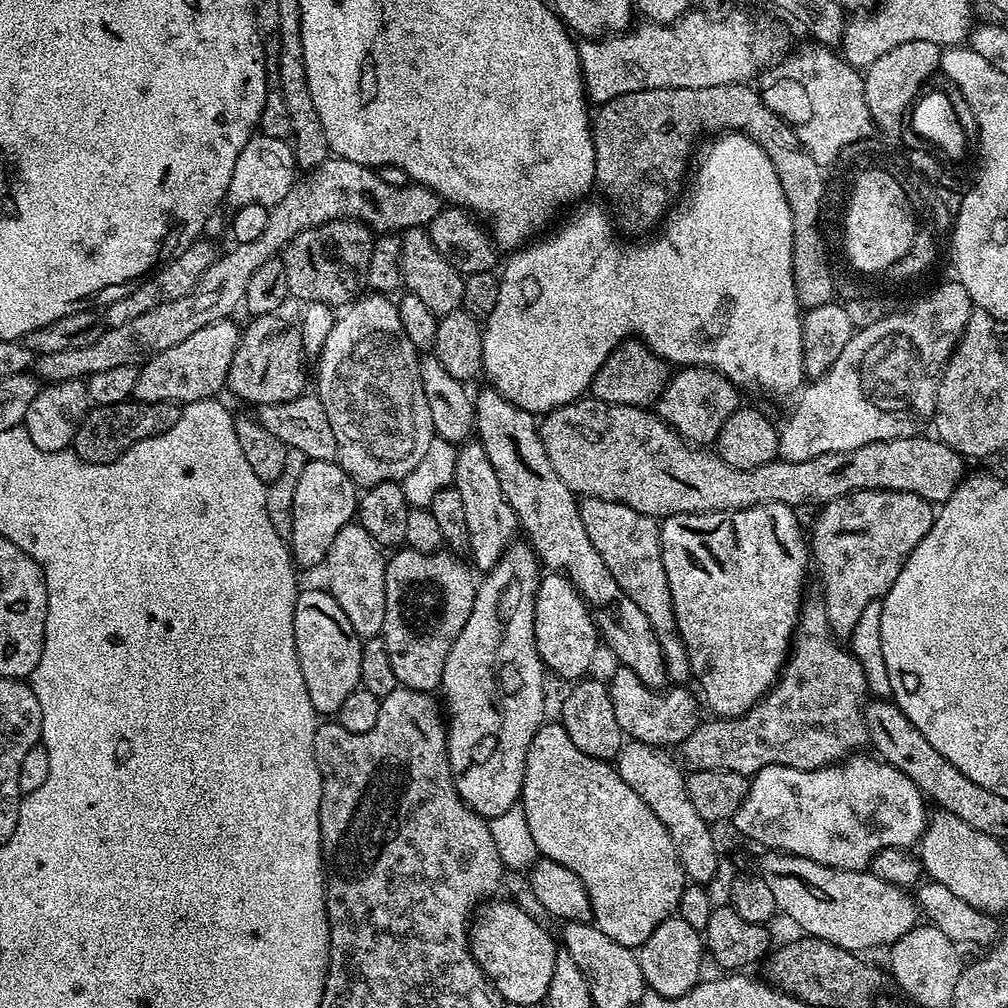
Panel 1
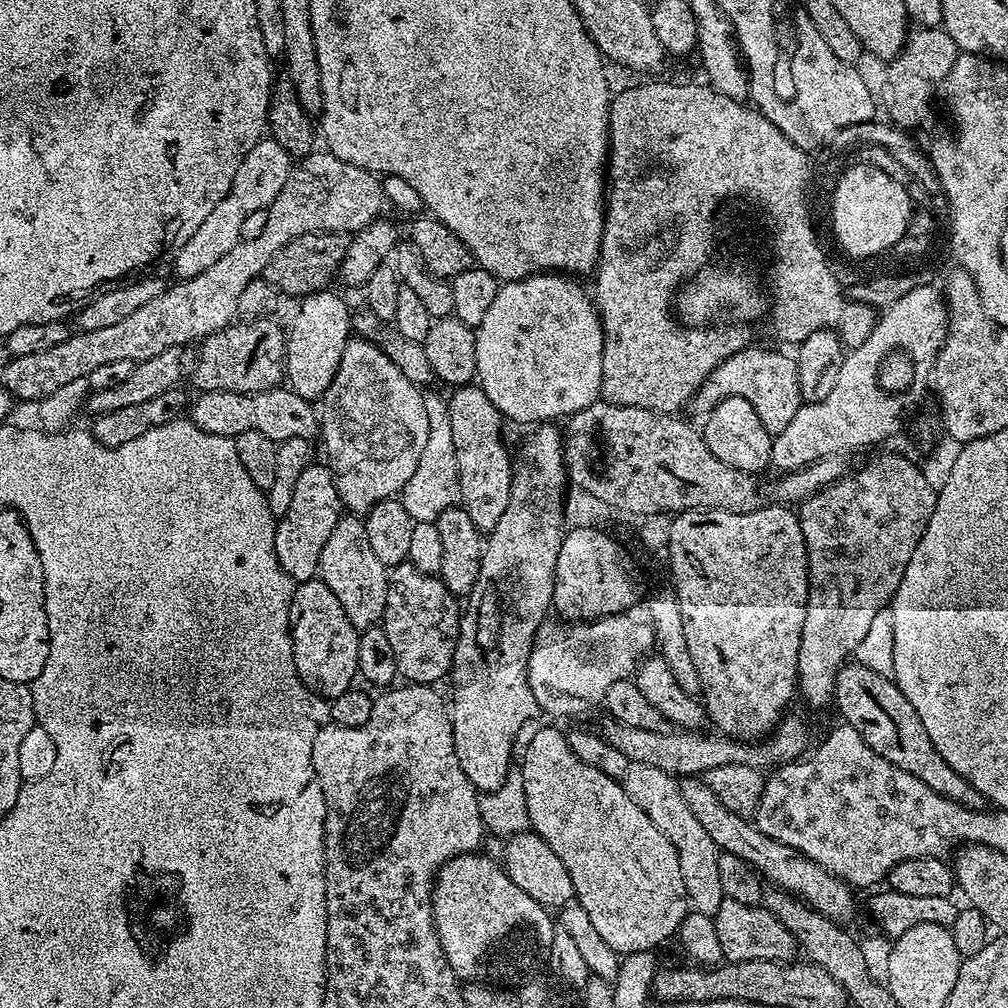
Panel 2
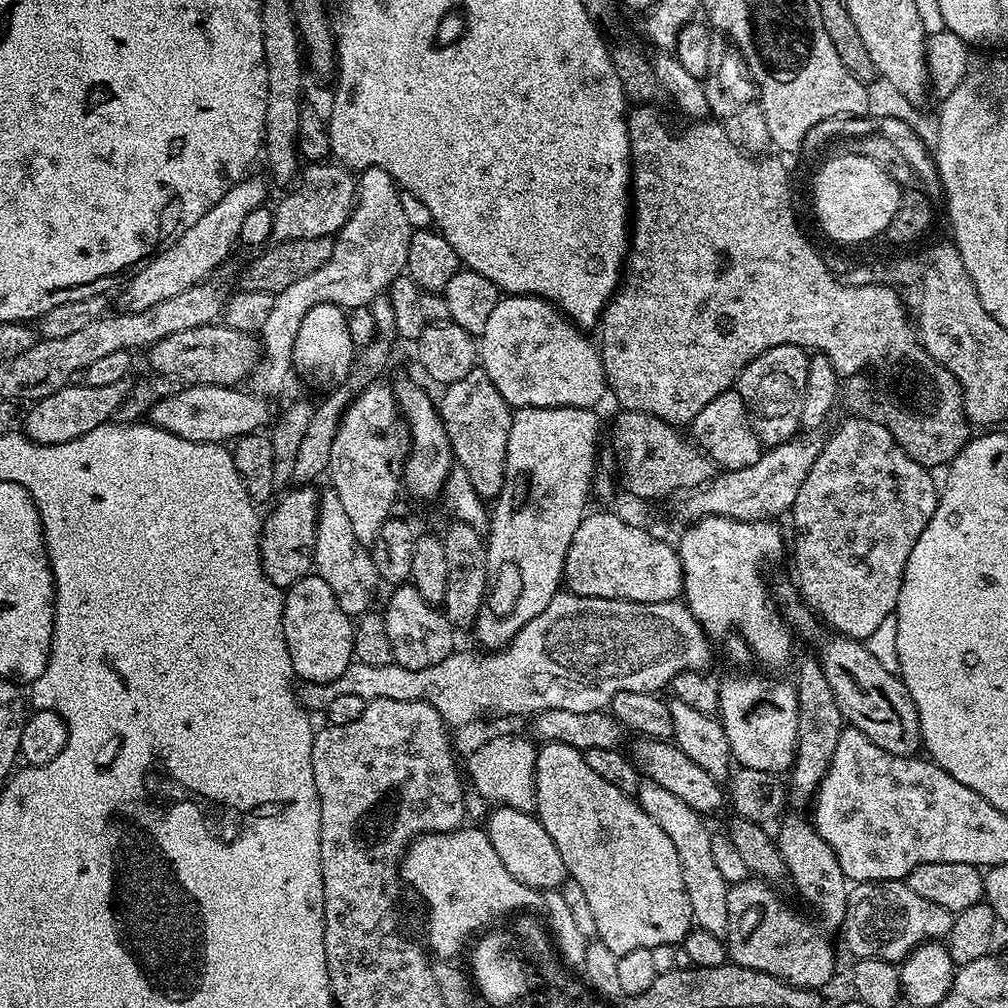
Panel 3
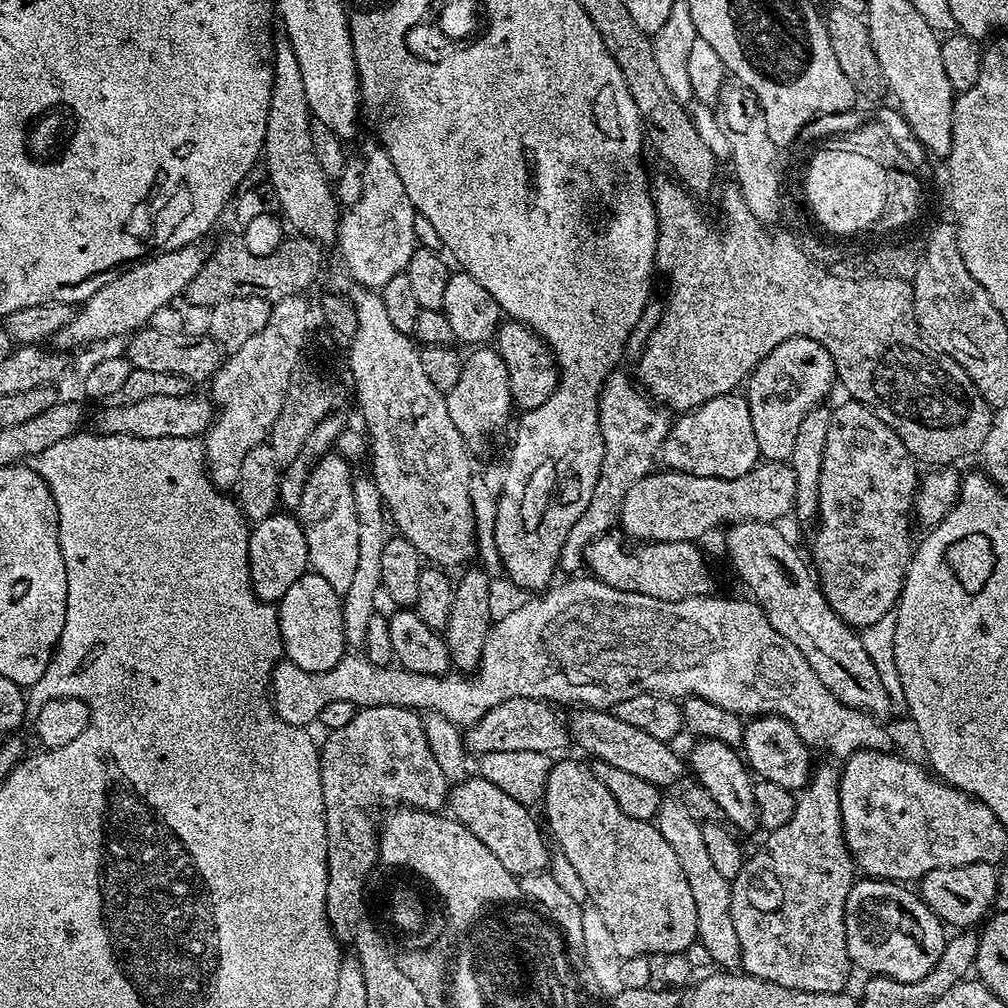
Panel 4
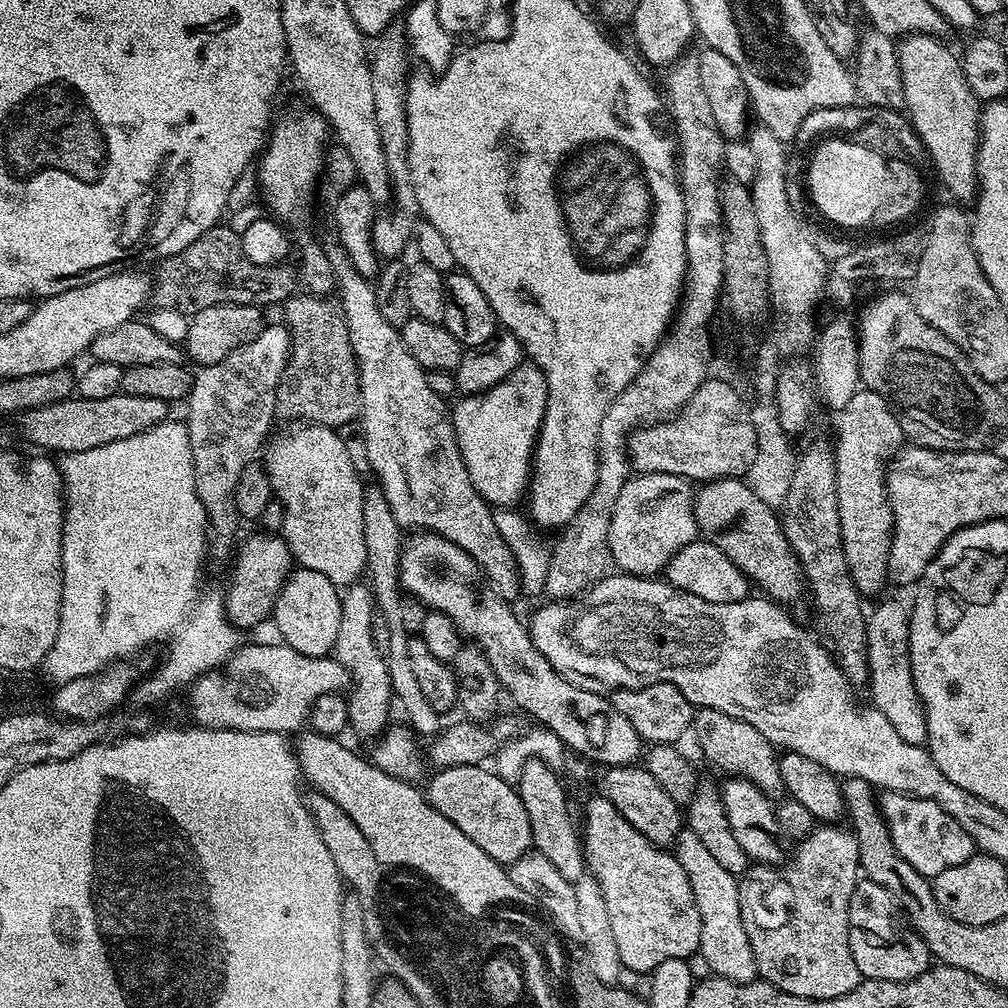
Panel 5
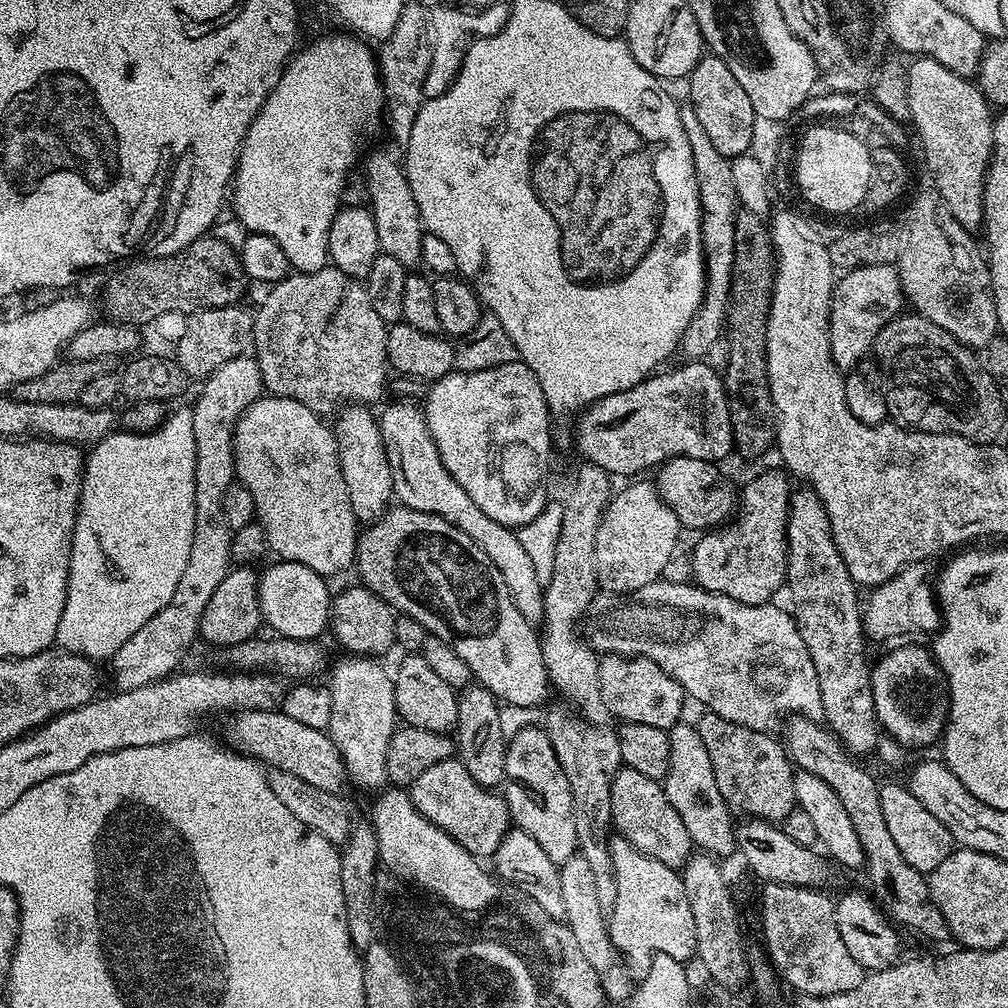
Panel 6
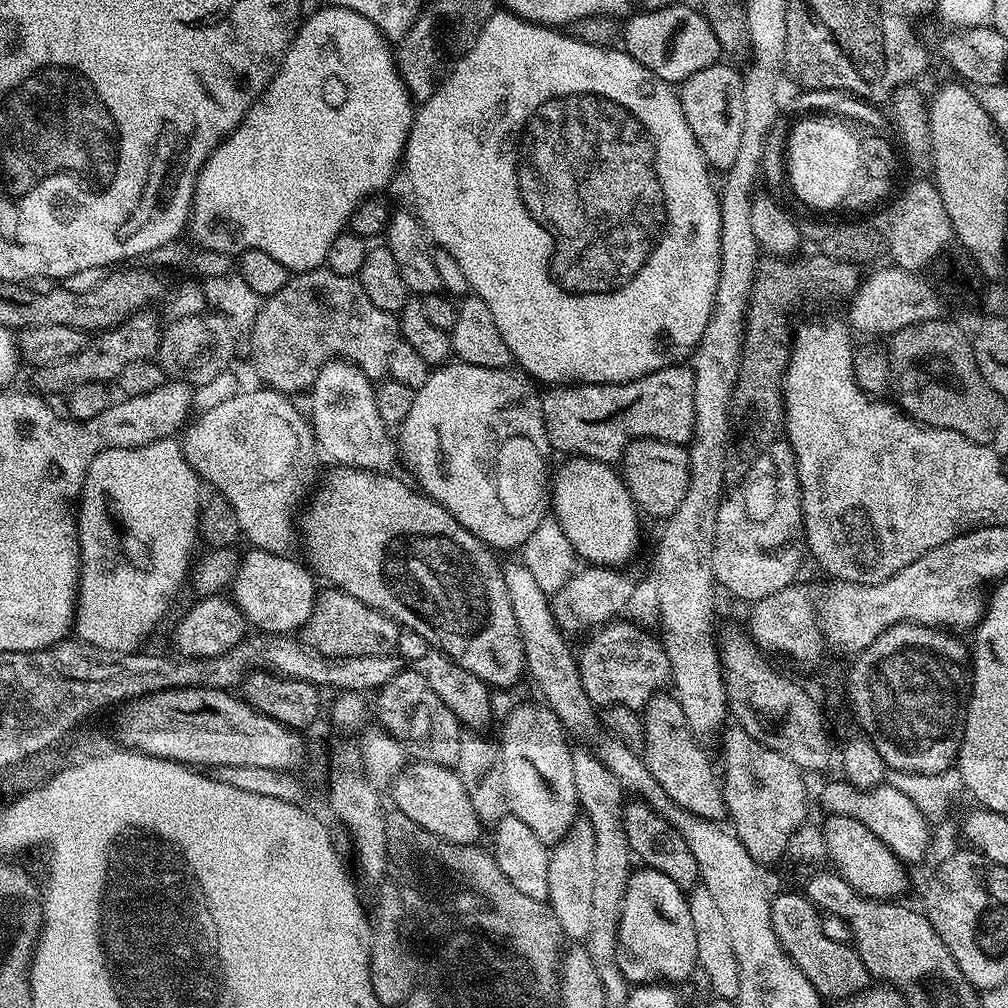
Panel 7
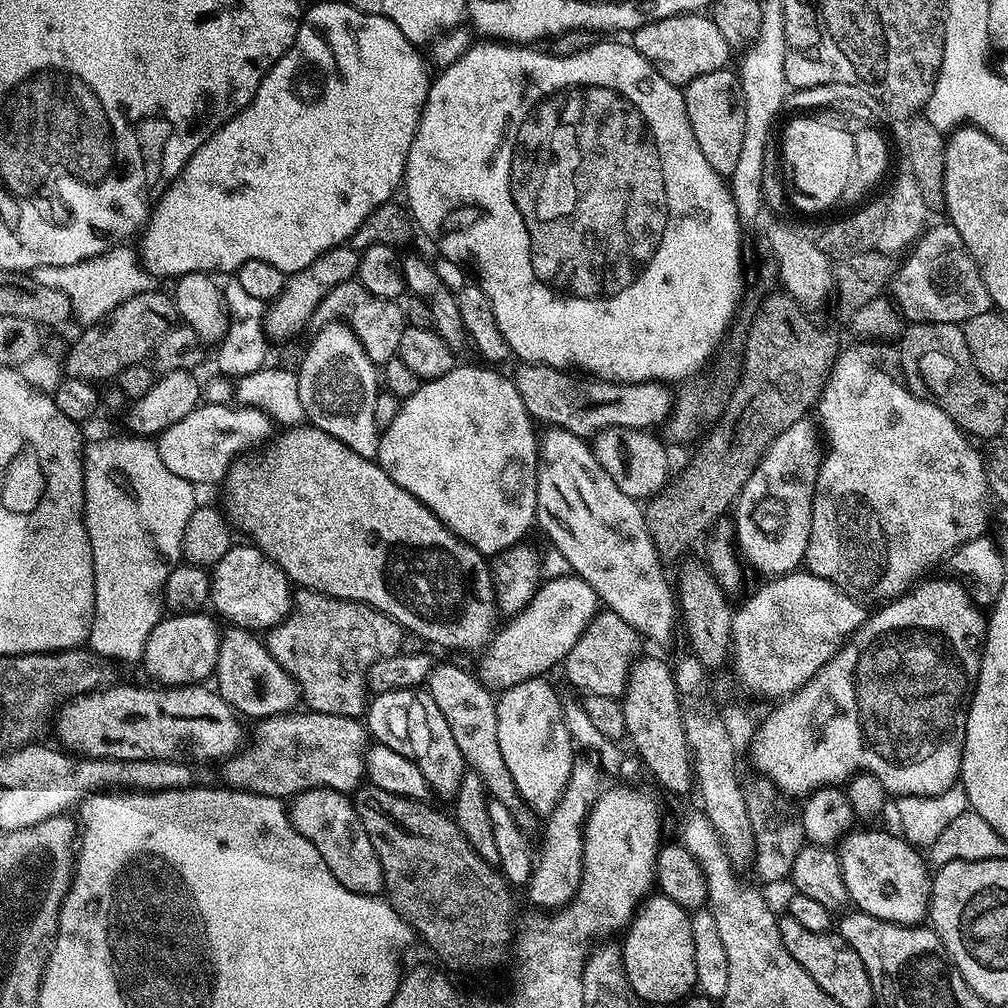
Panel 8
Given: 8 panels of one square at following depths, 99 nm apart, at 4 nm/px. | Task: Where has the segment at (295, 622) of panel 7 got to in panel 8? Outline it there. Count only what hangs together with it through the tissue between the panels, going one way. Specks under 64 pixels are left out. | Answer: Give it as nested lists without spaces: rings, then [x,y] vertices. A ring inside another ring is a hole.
[[[237,543],[226,554],[222,554],[220,561],[212,565],[210,575],[210,604],[216,607],[215,615],[225,616],[229,625],[249,630],[267,630],[283,622],[292,610],[292,581],[266,553],[251,543]]]

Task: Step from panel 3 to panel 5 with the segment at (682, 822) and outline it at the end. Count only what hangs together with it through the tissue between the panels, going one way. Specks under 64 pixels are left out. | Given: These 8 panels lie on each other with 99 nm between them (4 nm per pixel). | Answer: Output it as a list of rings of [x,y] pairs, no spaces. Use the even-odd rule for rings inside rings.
[[[687,826],[681,827],[674,841],[676,861],[686,872],[690,890],[694,894],[694,906],[698,906],[700,919],[700,946],[698,953],[706,960],[711,975],[720,976],[735,984],[745,984],[757,979],[758,973],[754,954],[750,950],[750,940],[742,930],[742,916],[738,906],[737,877],[730,874],[717,862],[709,852],[698,834],[694,834]]]

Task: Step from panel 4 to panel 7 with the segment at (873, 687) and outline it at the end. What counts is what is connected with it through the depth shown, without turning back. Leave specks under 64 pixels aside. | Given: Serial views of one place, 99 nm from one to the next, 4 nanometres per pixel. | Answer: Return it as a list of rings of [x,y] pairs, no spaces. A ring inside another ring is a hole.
[[[633,440],[624,451],[623,464],[624,485],[632,495],[632,503],[645,517],[667,518],[674,514],[674,510],[678,510],[678,506],[682,506],[690,478],[688,450],[685,445],[671,444],[665,440]]]

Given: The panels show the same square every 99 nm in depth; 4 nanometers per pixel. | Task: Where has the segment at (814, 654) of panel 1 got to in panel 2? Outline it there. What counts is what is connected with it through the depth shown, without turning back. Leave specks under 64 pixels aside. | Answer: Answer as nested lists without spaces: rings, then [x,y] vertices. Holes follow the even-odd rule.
[[[791,714],[785,715],[771,734],[752,743],[734,740],[731,736],[723,734],[713,734],[708,730],[637,730],[635,726],[626,726],[626,722],[618,722],[611,718],[604,718],[598,725],[598,731],[603,740],[614,746],[614,750],[622,750],[622,754],[626,754],[629,764],[658,766],[658,770],[666,770],[677,778],[700,776],[714,770],[714,766],[731,764],[772,770],[781,764],[790,764],[801,759],[809,751],[808,728],[804,725],[802,717]]]

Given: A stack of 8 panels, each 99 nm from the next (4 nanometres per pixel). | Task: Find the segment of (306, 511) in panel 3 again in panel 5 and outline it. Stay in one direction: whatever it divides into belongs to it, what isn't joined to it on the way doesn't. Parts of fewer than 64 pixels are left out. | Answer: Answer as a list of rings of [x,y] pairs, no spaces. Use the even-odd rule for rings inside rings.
[[[259,534],[252,536],[234,552],[236,565],[232,568],[232,581],[228,584],[228,593],[222,596],[224,613],[238,630],[256,628],[264,619],[271,617],[276,610],[276,599],[282,586],[294,568],[292,551],[280,534]]]

